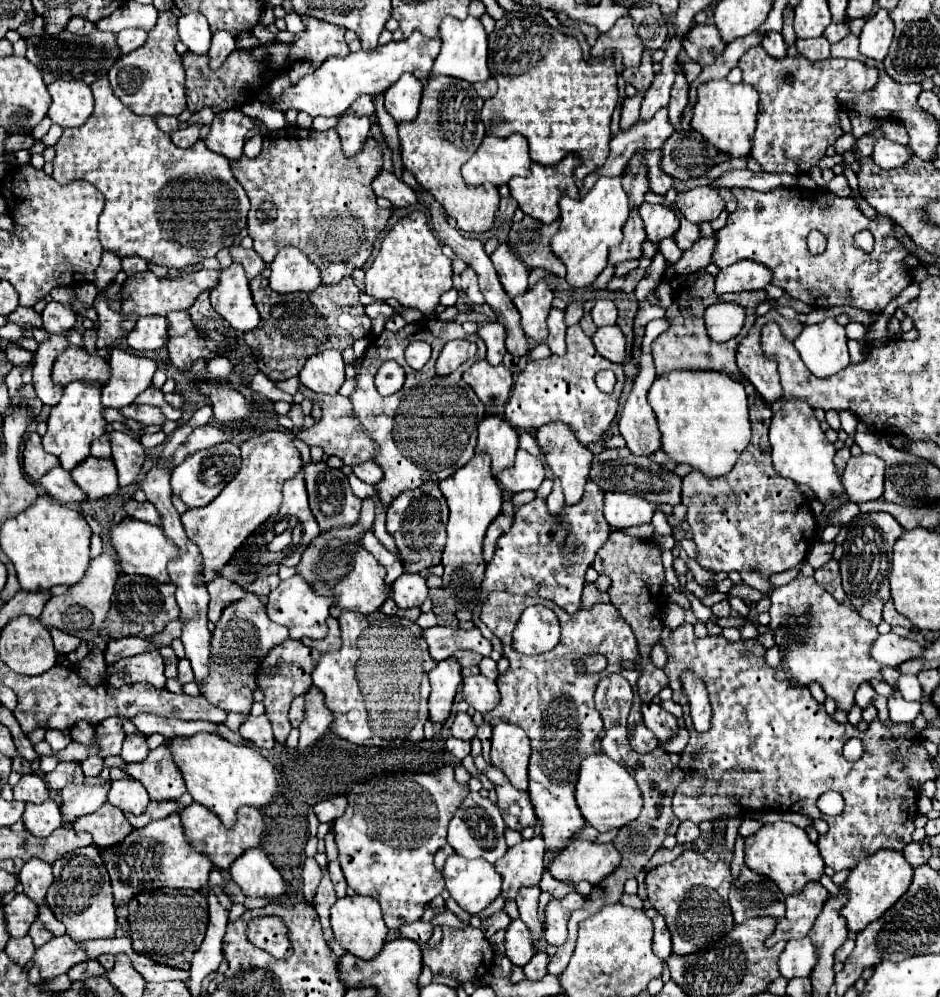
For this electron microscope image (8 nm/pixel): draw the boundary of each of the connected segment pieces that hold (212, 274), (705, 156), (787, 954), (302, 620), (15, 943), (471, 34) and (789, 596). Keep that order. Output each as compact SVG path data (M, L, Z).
M146 270L146 280L128 278L122 284L122 308L112 310L108 302L98 296L94 302L94 308L98 312L98 348L108 348L112 342L128 336L140 316L166 316L170 310L188 310L200 292L214 290L220 282L220 270L198 270L192 274L186 274L186 278L158 278L150 270Z
M676 132L662 146L660 168L674 180L690 180L712 168L716 154L718 150L702 140L698 132Z
M808 936L804 940L790 940L778 960L780 976L784 976L786 980L792 980L798 976L800 978L810 976L816 960L818 960L816 948Z
M292 576L292 578L280 582L276 590L272 590L272 594L268 596L266 612L268 612L270 620L274 620L276 624L282 624L290 630L292 640L302 640L302 638L320 640L320 638L326 636L326 618L330 616L328 610L330 610L332 604L334 604L332 598L316 596L306 580Z
M22 936L22 938L10 938L8 944L6 944L6 954L20 966L26 966L32 956L34 956L34 944L32 944L32 938L30 936Z
M468 16L466 20L444 18L440 24L440 40L442 40L442 48L440 48L440 54L434 62L430 78L432 76L452 76L452 78L466 80L470 84L484 82L490 78L486 32L484 32L484 26L478 18L474 18L474 16Z
M796 576L786 586L774 590L770 600L770 630L782 648L782 664L788 666L798 684L818 682L836 700L838 708L848 712L854 704L854 692L862 682L870 678L882 680L882 666L870 658L870 646L878 636L876 626L868 624L850 606L834 600L814 578Z

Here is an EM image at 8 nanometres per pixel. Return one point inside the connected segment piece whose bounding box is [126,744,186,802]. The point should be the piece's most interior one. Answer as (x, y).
(160, 777)

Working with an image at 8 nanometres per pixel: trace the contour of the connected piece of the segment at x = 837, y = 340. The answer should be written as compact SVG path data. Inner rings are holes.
M826 318L820 324L806 326L794 346L816 378L830 378L850 364L846 340L844 326L834 318Z

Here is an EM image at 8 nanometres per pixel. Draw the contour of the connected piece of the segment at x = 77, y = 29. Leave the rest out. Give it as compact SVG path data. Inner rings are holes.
M72 18L68 24L66 24L68 32L74 32L74 34L80 34L80 36L86 36L90 32L96 30L96 26L92 22L86 22L86 20L80 20L80 18Z

